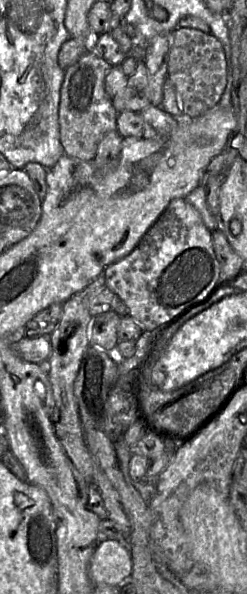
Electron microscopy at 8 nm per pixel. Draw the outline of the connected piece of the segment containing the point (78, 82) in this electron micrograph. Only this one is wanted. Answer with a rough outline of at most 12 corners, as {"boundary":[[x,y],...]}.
{"boundary":[[89,51],[64,71],[58,117],[69,157],[92,161],[117,130],[112,66]]}

